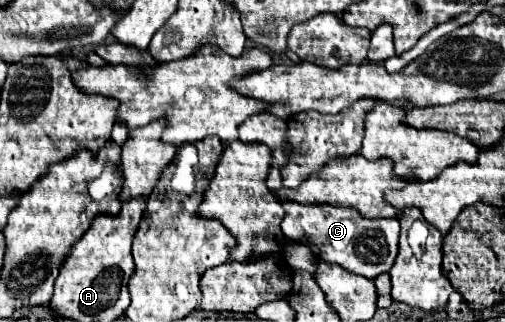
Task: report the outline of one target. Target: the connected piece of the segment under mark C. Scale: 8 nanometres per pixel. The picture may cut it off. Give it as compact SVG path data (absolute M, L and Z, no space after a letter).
M281 201L281 205L285 209L285 217L281 221L283 235L297 243L311 245L311 249L315 249L313 253L321 249L321 259L369 279L375 279L377 275L391 269L399 241L397 219L365 219L353 207L339 207L329 203L301 205L295 201Z

